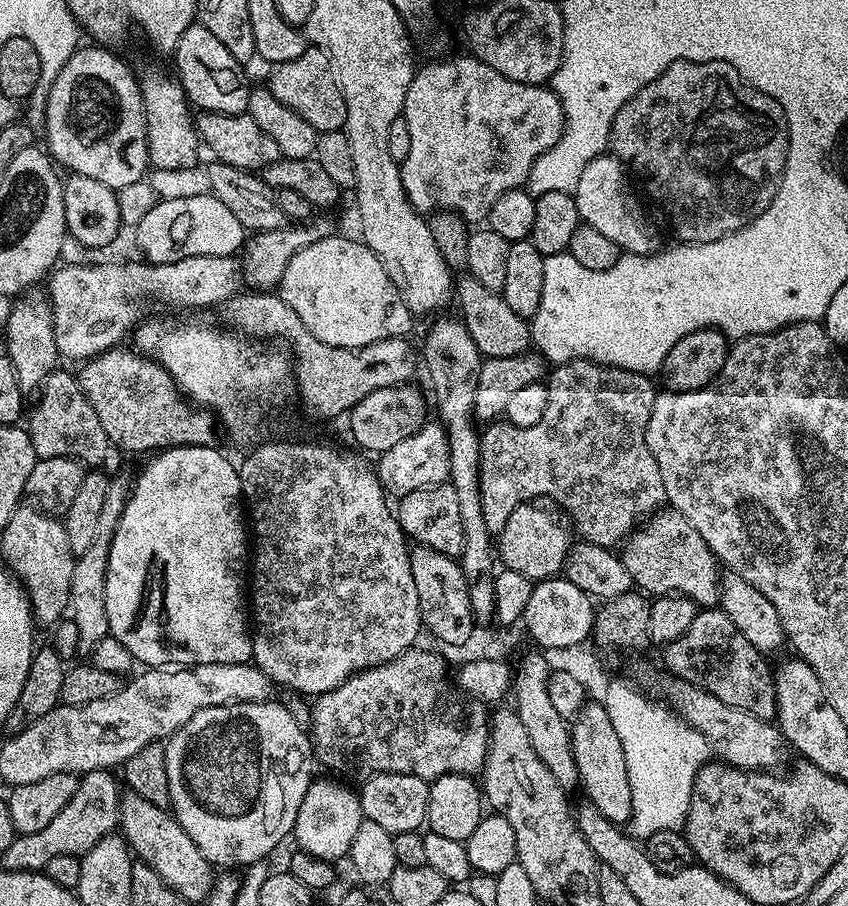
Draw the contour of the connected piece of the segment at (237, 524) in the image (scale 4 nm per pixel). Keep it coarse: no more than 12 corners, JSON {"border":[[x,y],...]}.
{"border":[[219,447],[157,451],[108,555],[144,666],[247,664],[250,544]]}

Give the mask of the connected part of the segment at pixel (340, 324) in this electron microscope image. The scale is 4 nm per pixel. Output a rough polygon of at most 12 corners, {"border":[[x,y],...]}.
{"border":[[367,244],[298,250],[279,296],[330,346],[407,337],[413,312]]}

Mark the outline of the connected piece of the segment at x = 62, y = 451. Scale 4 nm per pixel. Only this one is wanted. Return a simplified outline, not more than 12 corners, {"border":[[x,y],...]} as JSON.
{"border":[[44,379],[26,416],[39,458],[100,466],[110,445],[79,379]]}

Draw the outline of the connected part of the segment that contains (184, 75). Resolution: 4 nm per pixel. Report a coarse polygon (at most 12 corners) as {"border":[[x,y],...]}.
{"border":[[193,22],[174,59],[184,95],[206,112],[247,113],[250,83]]}

